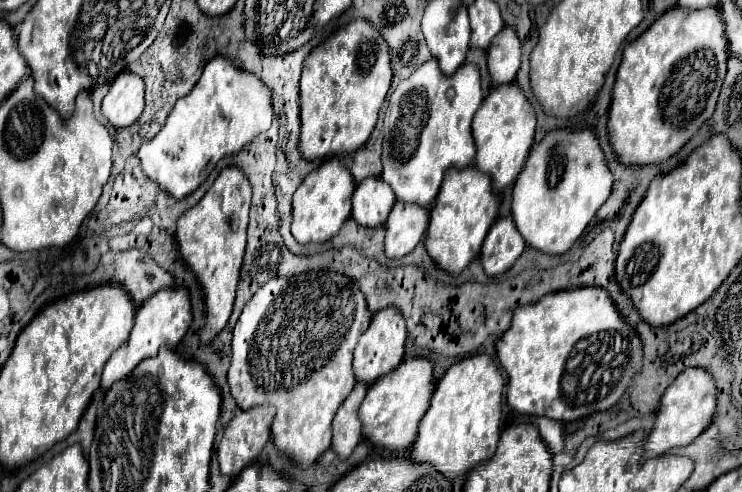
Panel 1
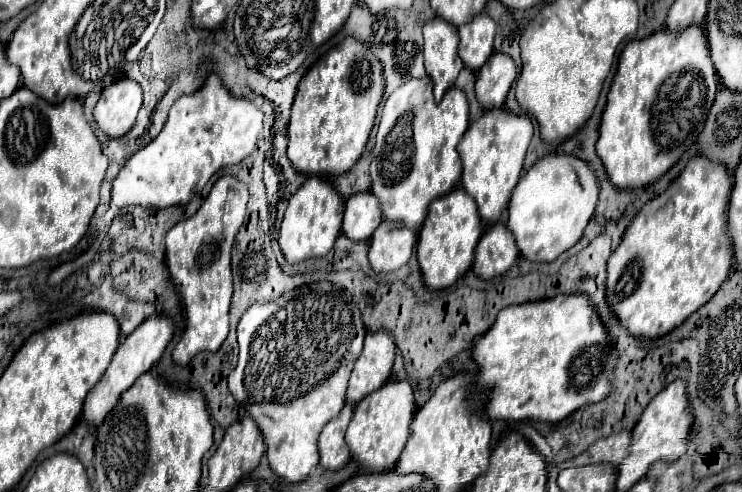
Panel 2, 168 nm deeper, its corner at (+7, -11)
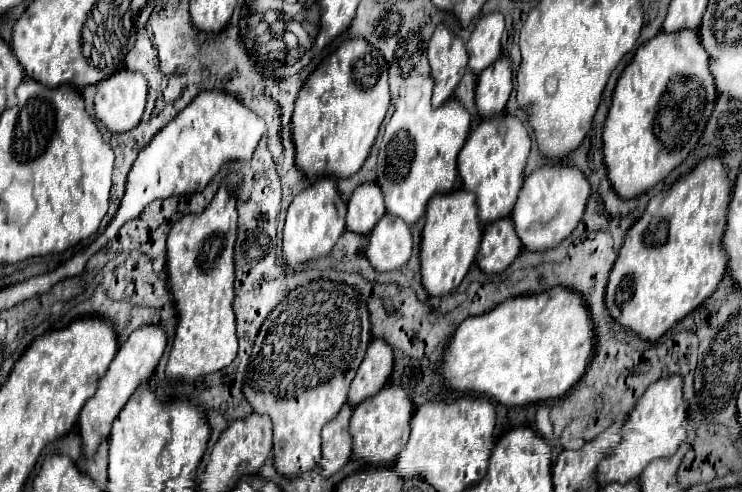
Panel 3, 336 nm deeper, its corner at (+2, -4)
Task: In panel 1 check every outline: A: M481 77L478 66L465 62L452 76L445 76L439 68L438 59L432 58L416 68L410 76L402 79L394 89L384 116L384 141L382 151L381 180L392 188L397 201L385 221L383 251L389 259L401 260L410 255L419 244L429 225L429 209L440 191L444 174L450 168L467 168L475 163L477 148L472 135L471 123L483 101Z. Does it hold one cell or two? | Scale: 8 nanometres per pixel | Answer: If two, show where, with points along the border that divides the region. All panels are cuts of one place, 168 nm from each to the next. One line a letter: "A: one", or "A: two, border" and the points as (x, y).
A: two, border (397, 200), (417, 203), (428, 209)

